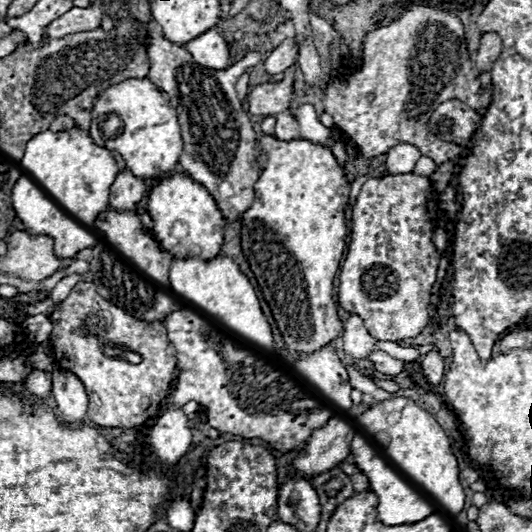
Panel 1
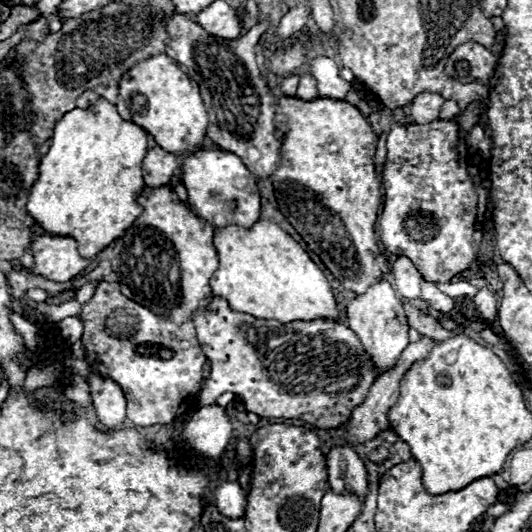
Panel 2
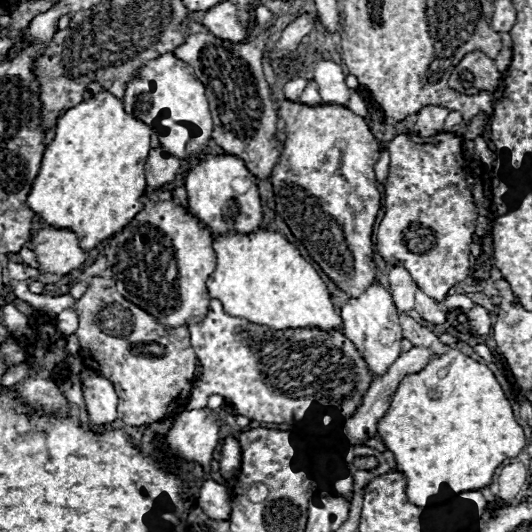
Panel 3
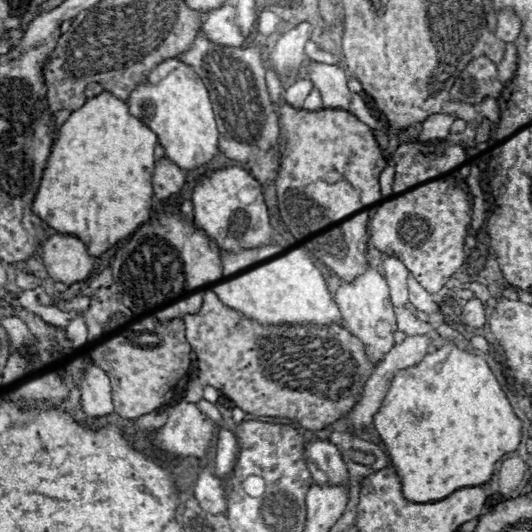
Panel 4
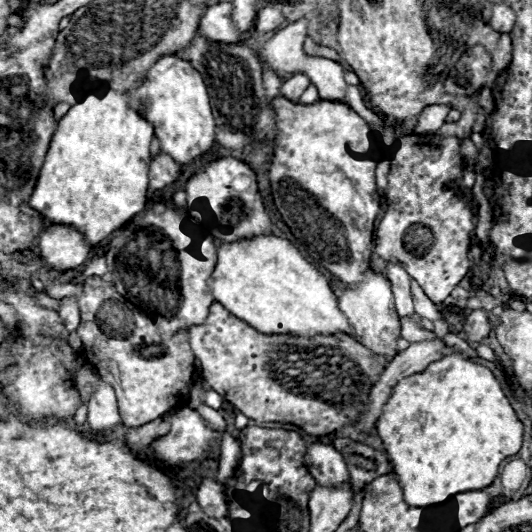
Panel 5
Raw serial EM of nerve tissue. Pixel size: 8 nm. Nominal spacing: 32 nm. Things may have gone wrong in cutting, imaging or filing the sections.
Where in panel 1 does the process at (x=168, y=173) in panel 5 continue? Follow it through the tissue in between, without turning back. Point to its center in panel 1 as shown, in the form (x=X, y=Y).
(x=126, y=192)

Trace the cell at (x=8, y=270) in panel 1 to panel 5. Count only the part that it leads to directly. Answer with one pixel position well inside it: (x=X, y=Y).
(x=63, y=246)

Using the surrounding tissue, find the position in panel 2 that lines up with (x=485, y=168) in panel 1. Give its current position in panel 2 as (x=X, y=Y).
(x=510, y=105)

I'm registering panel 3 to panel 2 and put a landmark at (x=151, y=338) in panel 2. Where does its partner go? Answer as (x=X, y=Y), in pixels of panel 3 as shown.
(x=145, y=336)

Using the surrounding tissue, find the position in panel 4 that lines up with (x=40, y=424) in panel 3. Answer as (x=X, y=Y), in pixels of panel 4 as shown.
(x=33, y=411)

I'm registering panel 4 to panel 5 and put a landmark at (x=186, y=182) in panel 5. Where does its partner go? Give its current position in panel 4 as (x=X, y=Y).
(x=192, y=193)

